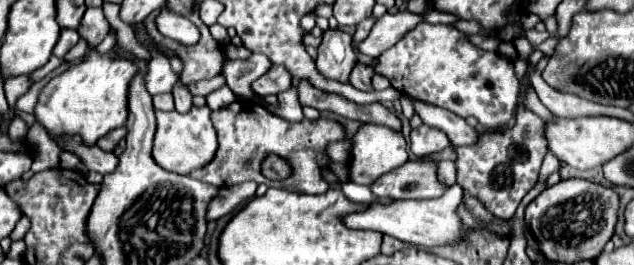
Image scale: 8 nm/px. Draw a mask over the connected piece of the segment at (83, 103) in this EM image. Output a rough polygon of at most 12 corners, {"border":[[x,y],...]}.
{"border":[[92,50],[44,86],[52,140],[126,124],[132,62]]}

